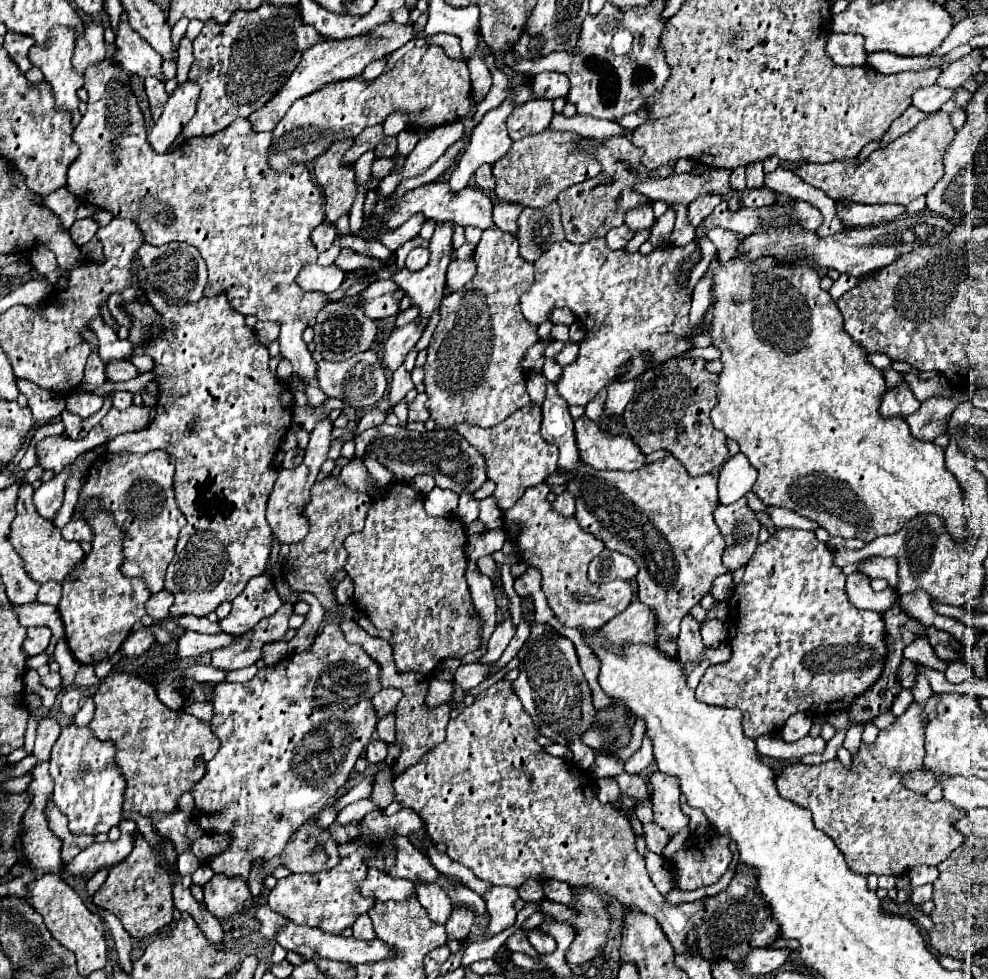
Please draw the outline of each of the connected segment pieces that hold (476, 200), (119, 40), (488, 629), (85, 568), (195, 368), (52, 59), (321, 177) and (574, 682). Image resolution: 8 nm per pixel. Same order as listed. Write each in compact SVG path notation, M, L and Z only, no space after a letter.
M431 182L431 184L423 184L419 188L413 188L409 192L405 192L403 198L395 200L393 204L389 204L387 196L377 194L377 204L373 208L373 218L379 220L379 224L385 224L387 228L399 228L403 222L407 222L413 214L421 212L427 220L435 220L435 222L457 222L459 226L477 226L481 230L491 228L493 226L493 202L489 200L489 196L485 196L481 190L465 186L459 192L451 192L451 188L447 186L447 182Z
M123 14L123 22L119 26L119 36L115 38L115 46L119 48L115 52L115 62L119 62L119 66L131 74L137 76L155 76L157 80L165 82L165 74L163 74L163 56L159 52L155 52L145 40L139 38L139 34L135 34L127 22L127 14Z
M469 560L467 562L467 570L465 570L465 578L467 578L467 584L469 584L469 590L471 590L471 596L473 596L473 604L475 604L475 610L479 612L481 616L481 636L483 636L483 644L479 650L467 654L461 658L461 664L469 664L469 662L475 662L477 658L481 658L487 650L487 640L489 636L493 634L495 626L497 626L497 616L495 616L495 594L493 594L493 582L489 576L483 576L479 572L479 566L477 562Z
M77 502L75 516L85 520L93 530L93 548L83 558L81 568L63 582L63 598L57 610L63 618L65 638L73 656L81 664L97 664L111 658L133 632L135 624L141 622L151 592L143 578L125 578L121 574L123 530L115 526L115 518L107 510L99 510L99 502Z
M137 266L139 288L149 304L161 316L161 324L133 346L135 356L151 356L155 366L155 382L159 386L155 420L147 430L119 434L107 444L109 452L143 454L151 450L165 450L177 462L175 470L175 502L185 514L187 524L179 534L175 558L165 576L165 590L175 596L169 610L171 616L207 616L215 612L221 602L231 602L245 584L265 572L271 552L271 528L265 520L267 498L273 490L277 468L271 466L279 450L281 436L289 430L293 418L293 394L269 370L269 350L263 346L253 328L245 324L245 316L231 310L223 294L201 298L189 304L169 304L147 282L147 272Z
M55 26L55 30L51 30L51 42L47 46L33 46L29 50L29 60L33 66L41 68L45 80L51 84L53 94L55 94L55 108L57 110L71 110L73 112L73 126L77 126L81 120L81 114L77 110L77 106L79 106L77 90L83 86L83 74L75 72L75 68L71 64L73 48L75 48L75 34L71 34L71 30L65 30L65 26Z
M351 140L335 142L315 164L315 178L325 196L325 218L331 224L335 224L339 216L349 214L355 200L355 172L351 166L341 166L341 158L351 144Z
M533 610L525 614L525 620L531 626L531 634L517 654L519 678L513 680L513 692L523 702L525 712L533 718L541 736L555 744L571 746L573 740L581 738L595 724L597 708L591 704L591 688L579 666L573 642L565 636L547 634L545 626L537 626Z

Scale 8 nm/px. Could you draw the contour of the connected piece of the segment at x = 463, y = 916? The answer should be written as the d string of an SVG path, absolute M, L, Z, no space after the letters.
M453 908L451 918L445 922L449 938L463 942L469 934L469 928L471 928L473 920L475 920L475 914L471 914L471 910L455 910Z

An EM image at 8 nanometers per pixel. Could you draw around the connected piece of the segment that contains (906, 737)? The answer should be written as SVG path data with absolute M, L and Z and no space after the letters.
M913 702L905 714L879 732L873 744L861 742L857 754L851 756L849 768L837 758L819 766L795 762L775 778L779 796L813 812L815 828L835 840L855 874L901 876L921 864L937 866L963 842L963 834L955 828L955 822L965 814L963 810L945 800L929 802L925 794L913 792L901 782L907 772L923 768L923 708Z

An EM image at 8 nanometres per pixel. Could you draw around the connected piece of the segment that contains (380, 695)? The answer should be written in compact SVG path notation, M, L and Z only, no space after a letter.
M387 688L387 690L377 692L375 698L371 698L371 702L373 702L373 706L375 706L377 718L387 716L387 714L397 706L397 702L399 702L401 696L403 696L403 694L401 694L399 690L395 690L395 688Z

